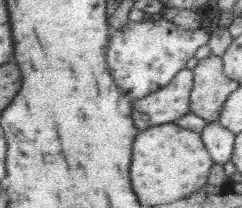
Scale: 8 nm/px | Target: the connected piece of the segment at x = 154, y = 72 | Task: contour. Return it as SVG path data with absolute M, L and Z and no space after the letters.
M165 17L157 21L128 20L121 29L111 29L106 62L111 77L133 103L165 87L178 71L185 68L187 61L194 57L195 51L205 45L209 38L210 33L200 26L197 29L183 29Z

